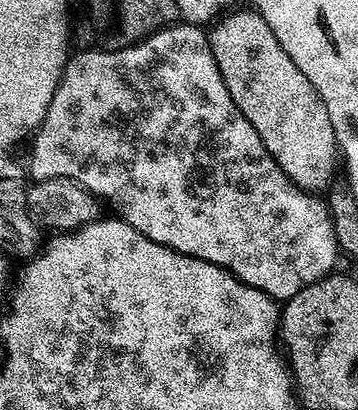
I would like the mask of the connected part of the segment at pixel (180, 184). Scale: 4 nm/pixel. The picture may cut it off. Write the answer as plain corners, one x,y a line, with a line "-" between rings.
176,22
170,28
161,28
158,32
152,32
151,35
139,40
135,44
129,44
126,48
113,48
110,50
102,50
103,52
83,52
87,50
79,50
79,53
72,55
67,63
63,66
63,73
59,79
57,90
53,94
53,102
49,102
45,118
39,127
33,133
31,144
31,168
29,164
29,176
32,181
48,180
49,178
69,178
73,182
77,182
84,190
91,192
96,200
107,204
112,208
114,215
120,220
124,220
129,226
133,226
137,230
141,230
141,234
145,234
145,238
149,238
153,242
161,242
165,246
169,246
173,250
177,250
186,256
193,258
201,258
205,262
213,262
217,266
226,268
227,271
232,272
238,280
245,282
249,286
253,286
257,290
261,290
265,295
271,297
276,302
285,302
289,298
293,298
293,294
297,294
305,286
309,286
313,282
323,279
332,271
331,268
335,264
335,256
340,255
339,245
335,242
335,235
333,234
333,222
331,221
331,213
328,205
323,204
317,200
318,197
311,195
309,192
302,190
298,185
294,184
289,177
284,174
281,166
269,154
269,150
265,148
265,143
258,137
257,131
250,125
249,119
245,118
241,110
237,108
237,103
233,102
230,97
229,90
226,89
226,84
222,80
221,70
218,69
217,62
213,58
213,50
210,49
210,42
208,40
208,33
204,31
200,25
186,24
184,22

